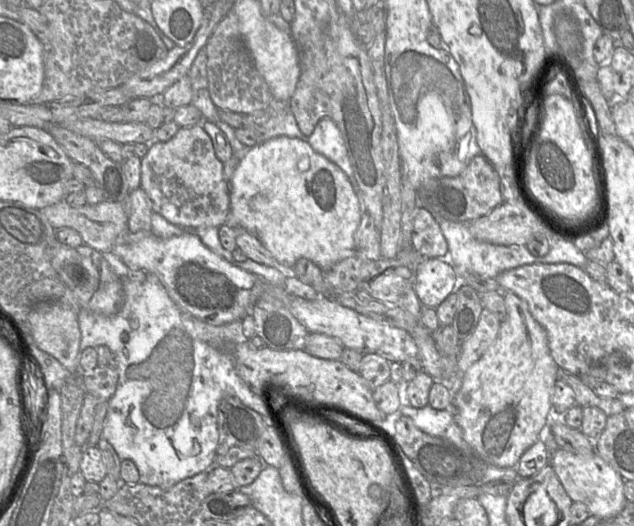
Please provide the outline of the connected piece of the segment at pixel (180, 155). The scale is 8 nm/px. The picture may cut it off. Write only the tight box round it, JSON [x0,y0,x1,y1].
[141,125,230,227]

